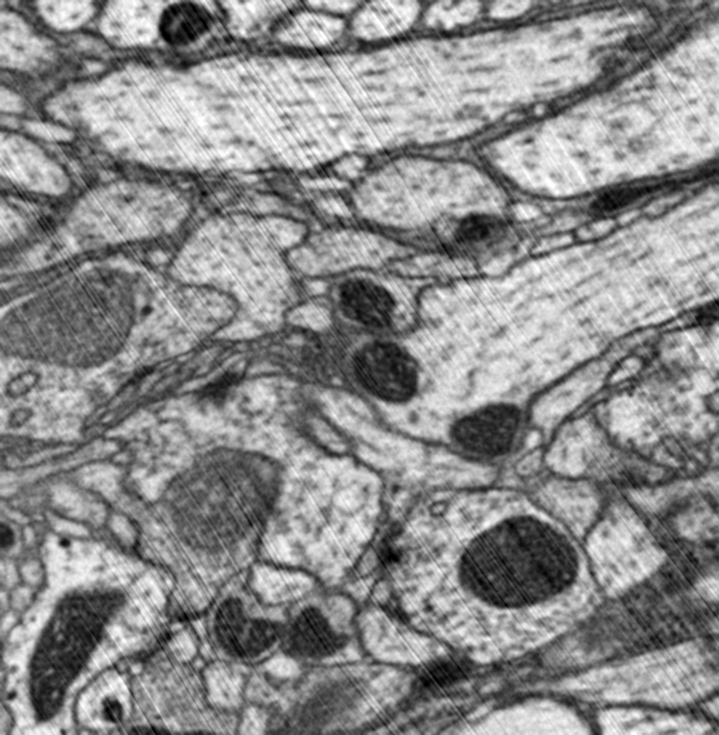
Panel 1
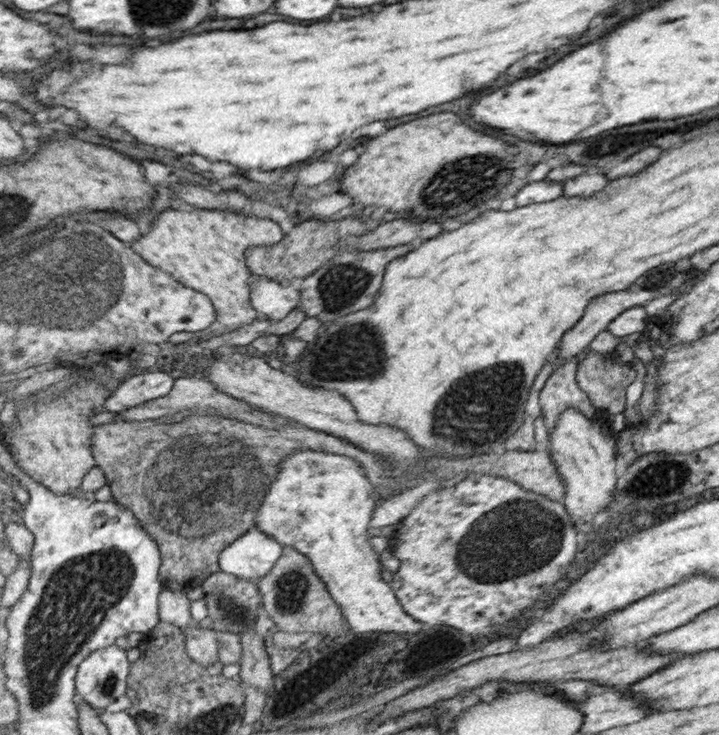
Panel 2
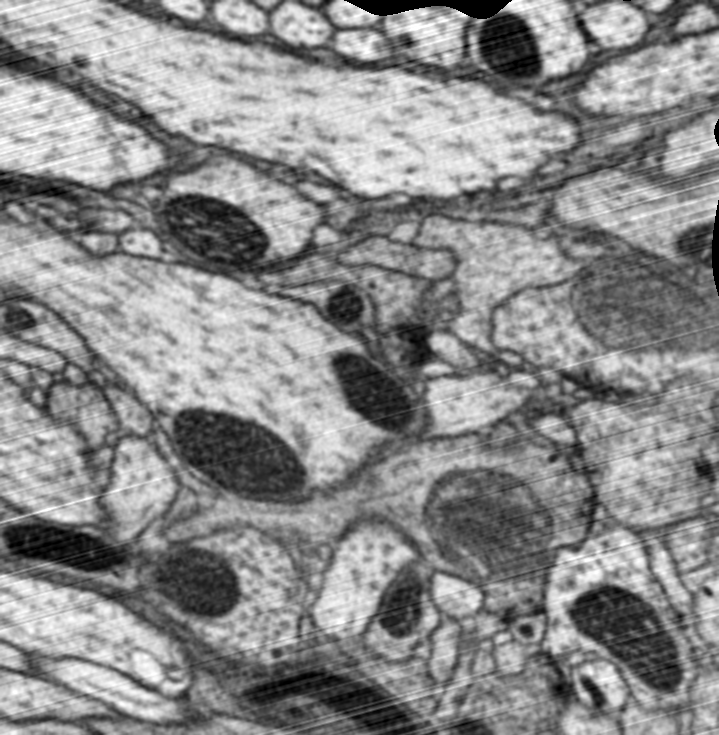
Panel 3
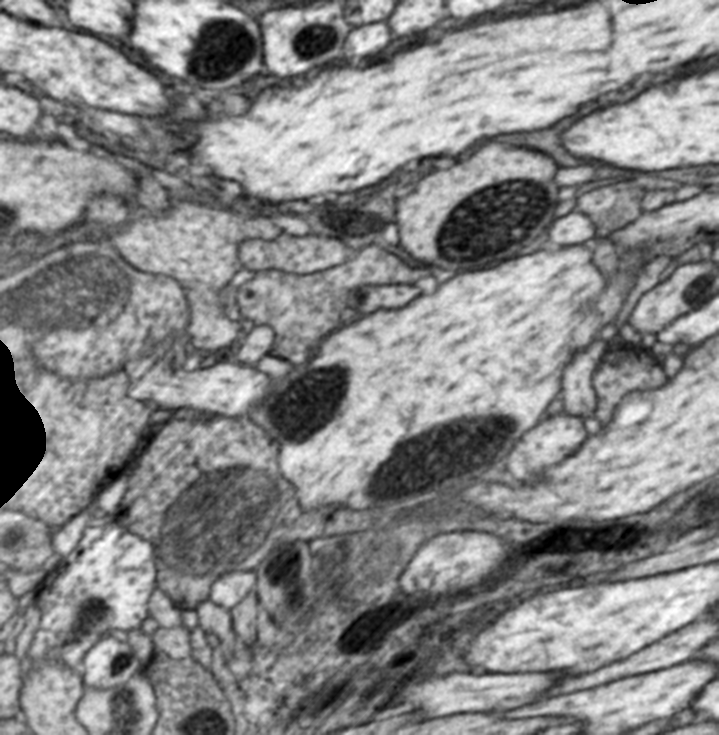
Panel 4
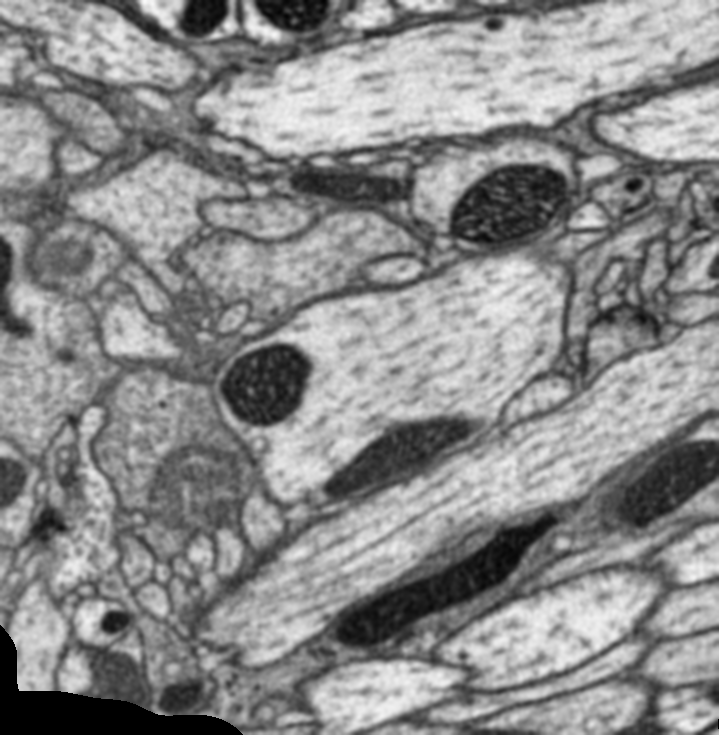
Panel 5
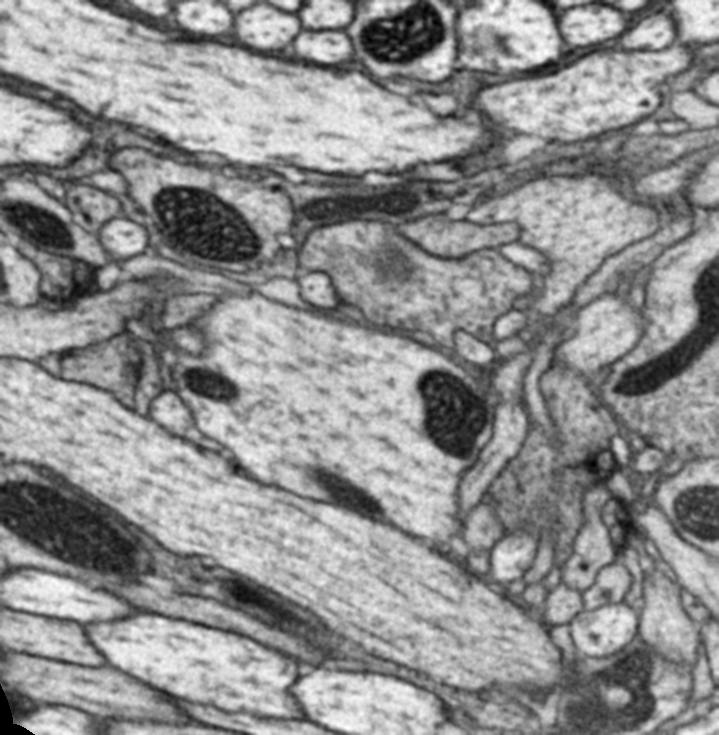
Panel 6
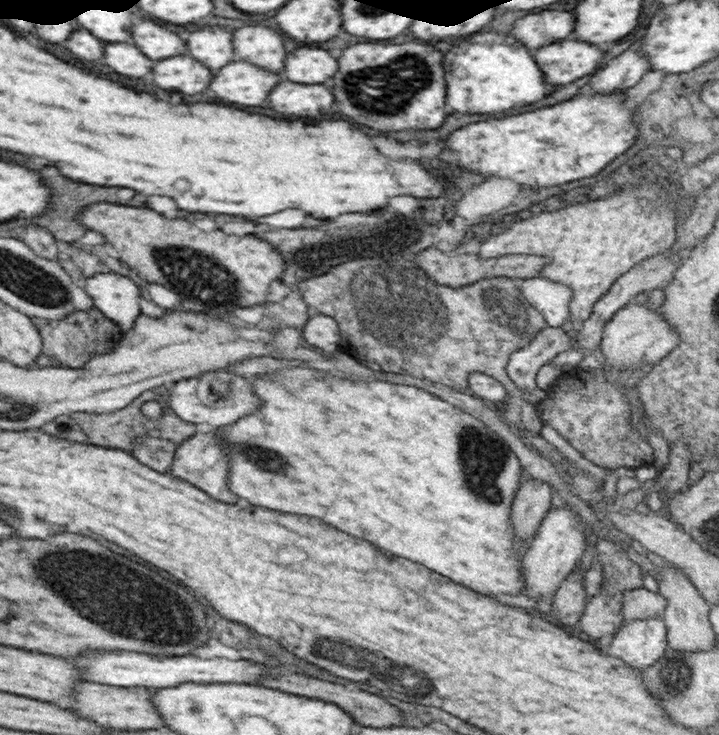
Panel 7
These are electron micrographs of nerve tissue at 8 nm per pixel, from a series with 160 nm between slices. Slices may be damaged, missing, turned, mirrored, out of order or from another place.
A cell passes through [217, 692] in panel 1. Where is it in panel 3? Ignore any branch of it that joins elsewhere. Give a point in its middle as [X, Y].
[508, 657]

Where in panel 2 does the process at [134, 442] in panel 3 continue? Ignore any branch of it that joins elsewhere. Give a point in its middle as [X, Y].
[586, 463]

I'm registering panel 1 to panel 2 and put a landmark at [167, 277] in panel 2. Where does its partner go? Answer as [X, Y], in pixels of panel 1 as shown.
[182, 280]

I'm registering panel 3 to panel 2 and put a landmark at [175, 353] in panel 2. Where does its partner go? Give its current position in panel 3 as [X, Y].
[514, 384]

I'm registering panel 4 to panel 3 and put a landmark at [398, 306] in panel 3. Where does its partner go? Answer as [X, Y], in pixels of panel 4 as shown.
[308, 304]

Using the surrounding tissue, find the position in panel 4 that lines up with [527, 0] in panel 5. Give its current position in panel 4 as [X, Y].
[527, 10]

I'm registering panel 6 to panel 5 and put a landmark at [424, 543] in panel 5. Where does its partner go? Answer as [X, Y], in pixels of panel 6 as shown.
[294, 567]

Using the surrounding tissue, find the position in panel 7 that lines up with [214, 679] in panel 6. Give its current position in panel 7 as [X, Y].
[245, 732]

